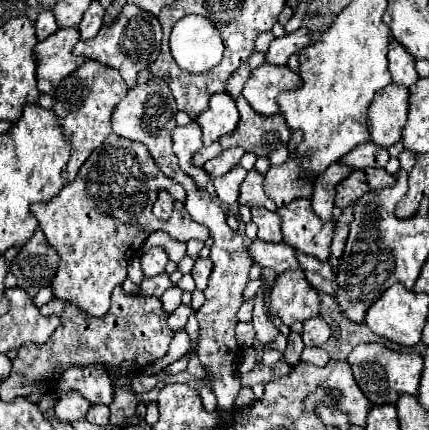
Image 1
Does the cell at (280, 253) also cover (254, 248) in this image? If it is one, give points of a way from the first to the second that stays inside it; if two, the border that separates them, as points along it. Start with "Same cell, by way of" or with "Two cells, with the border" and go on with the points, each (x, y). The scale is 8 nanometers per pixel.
Same cell, by way of (267, 255)

